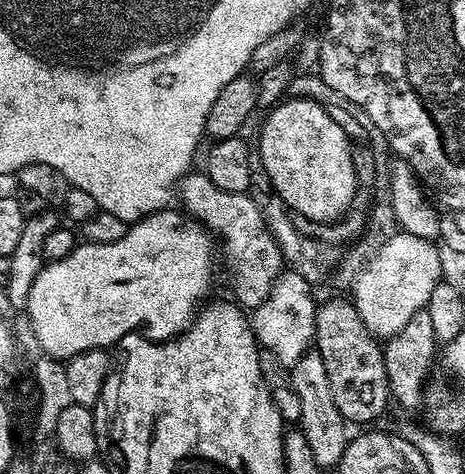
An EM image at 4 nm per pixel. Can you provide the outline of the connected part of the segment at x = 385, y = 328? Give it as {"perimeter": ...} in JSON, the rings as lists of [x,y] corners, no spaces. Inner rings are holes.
{"perimeter":[[[398,232],[379,250],[379,255],[355,278],[353,301],[365,328],[380,340],[398,334],[414,313],[426,307],[433,288],[444,277],[440,247],[432,239]]]}

